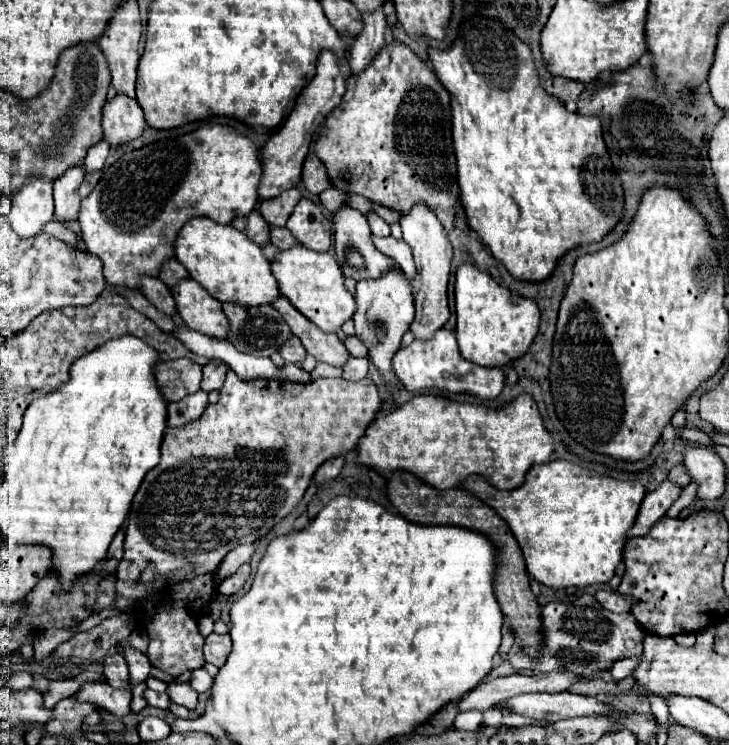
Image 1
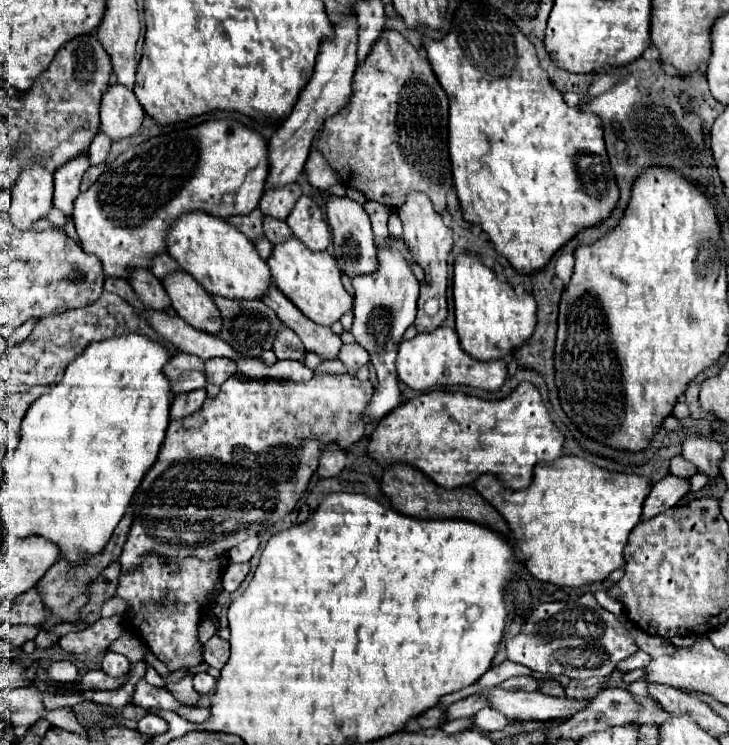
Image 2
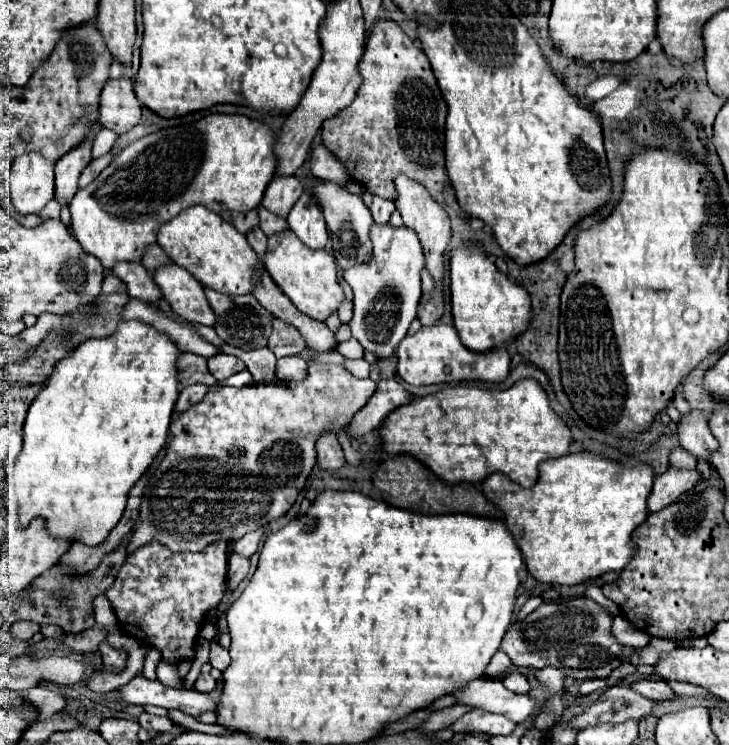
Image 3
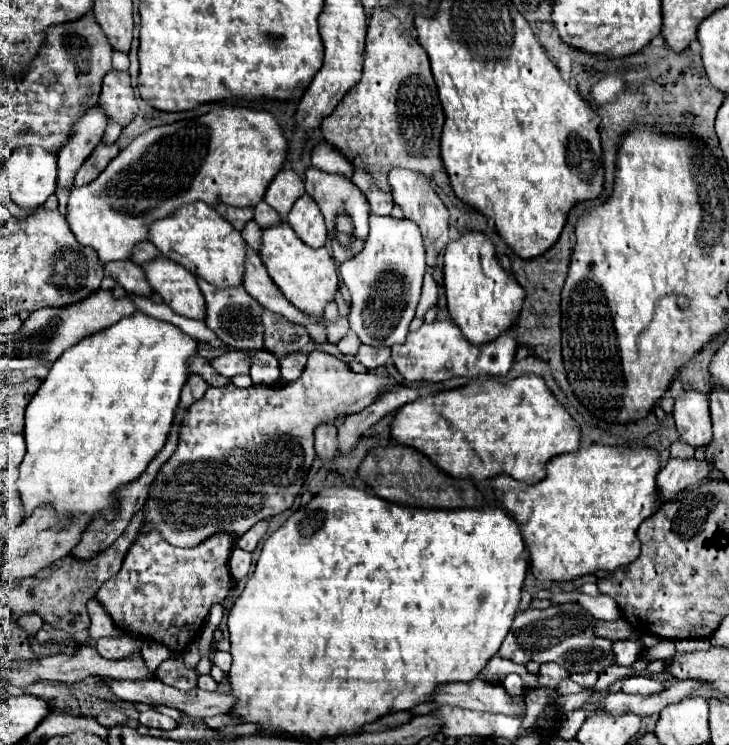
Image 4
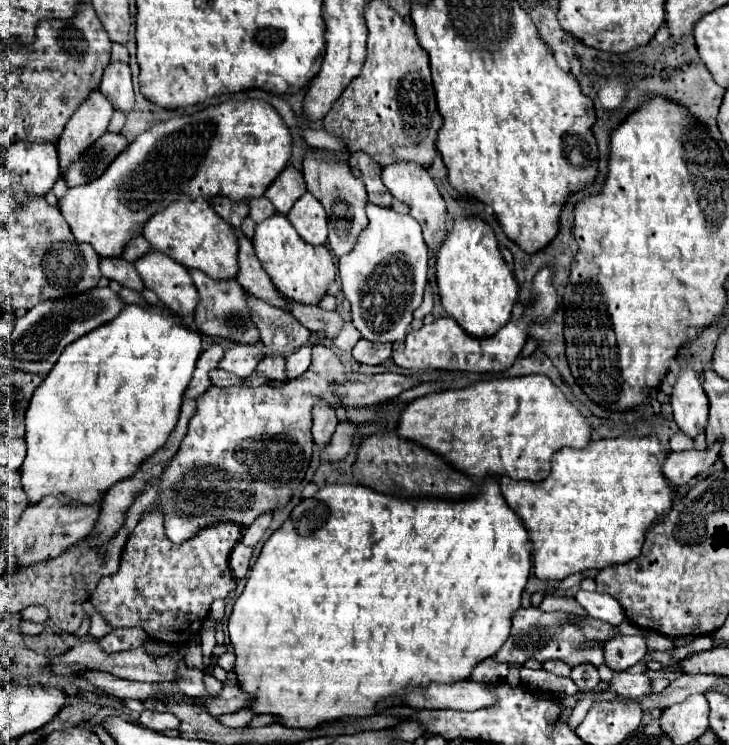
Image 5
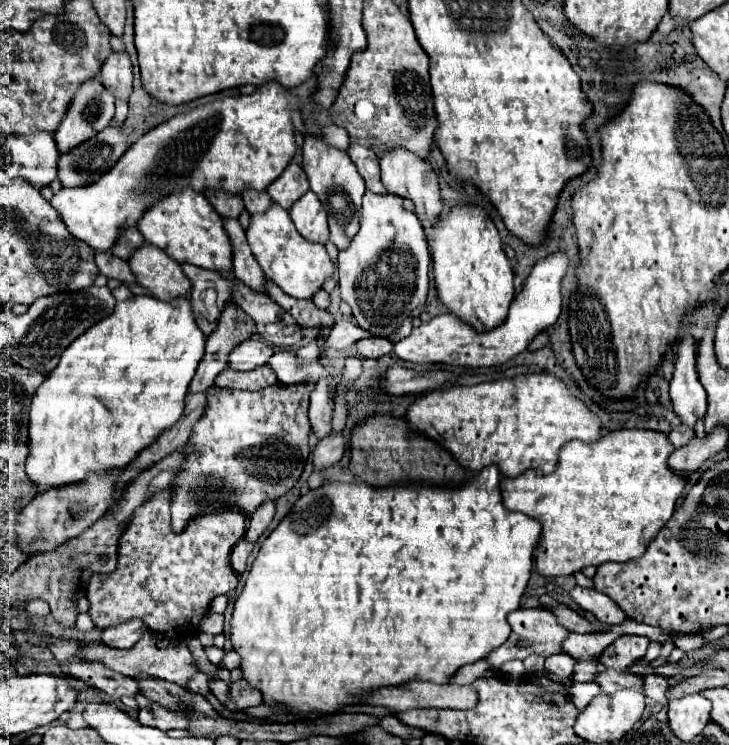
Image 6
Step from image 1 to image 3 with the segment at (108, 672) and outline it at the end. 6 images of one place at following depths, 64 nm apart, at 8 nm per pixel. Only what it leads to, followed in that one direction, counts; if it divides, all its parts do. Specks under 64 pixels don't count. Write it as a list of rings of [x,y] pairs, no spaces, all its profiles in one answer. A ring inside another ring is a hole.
[[[100,642],[100,648],[98,648],[104,664],[108,666],[116,666],[116,668],[124,668],[126,666],[126,658],[128,658],[128,652],[124,648],[114,648],[110,642]]]

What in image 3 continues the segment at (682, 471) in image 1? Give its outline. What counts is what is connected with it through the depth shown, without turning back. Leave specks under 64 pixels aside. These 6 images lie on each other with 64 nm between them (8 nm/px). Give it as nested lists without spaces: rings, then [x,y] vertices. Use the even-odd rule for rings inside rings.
[[[676,448],[670,452],[670,466],[674,468],[696,468],[696,458],[684,448]]]

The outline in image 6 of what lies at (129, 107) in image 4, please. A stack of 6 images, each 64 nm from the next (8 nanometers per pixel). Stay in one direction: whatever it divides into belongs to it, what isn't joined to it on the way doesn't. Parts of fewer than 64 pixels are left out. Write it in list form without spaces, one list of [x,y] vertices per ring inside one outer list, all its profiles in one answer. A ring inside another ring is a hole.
[[[112,50],[100,68],[100,80],[114,96],[128,98],[132,92],[132,62],[128,52]]]

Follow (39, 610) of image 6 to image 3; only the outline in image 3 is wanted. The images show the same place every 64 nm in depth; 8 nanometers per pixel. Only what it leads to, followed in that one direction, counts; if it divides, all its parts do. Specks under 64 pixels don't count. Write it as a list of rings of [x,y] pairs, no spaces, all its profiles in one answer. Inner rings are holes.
[[[20,620],[16,624],[10,626],[10,632],[14,638],[22,638],[22,640],[30,640],[36,632],[40,632],[40,626],[34,624],[34,622],[26,622],[26,620]]]

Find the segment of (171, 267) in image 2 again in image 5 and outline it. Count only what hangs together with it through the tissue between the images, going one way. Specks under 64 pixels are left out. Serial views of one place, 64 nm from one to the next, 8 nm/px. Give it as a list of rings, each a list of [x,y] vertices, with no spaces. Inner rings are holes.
[[[138,234],[138,236],[134,236],[134,238],[126,244],[126,248],[122,250],[122,258],[128,260],[128,262],[134,262],[134,260],[138,260],[142,254],[146,254],[148,250],[150,250],[150,244]]]

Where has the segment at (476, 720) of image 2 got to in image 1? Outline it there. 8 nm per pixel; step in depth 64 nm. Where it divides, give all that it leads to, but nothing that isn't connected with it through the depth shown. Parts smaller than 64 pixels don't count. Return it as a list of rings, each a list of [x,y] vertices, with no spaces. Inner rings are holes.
[[[496,706],[494,708],[488,708],[488,710],[482,712],[482,716],[484,716],[482,718],[482,724],[484,726],[496,726],[496,728],[502,726],[502,710],[500,708],[496,708]]]

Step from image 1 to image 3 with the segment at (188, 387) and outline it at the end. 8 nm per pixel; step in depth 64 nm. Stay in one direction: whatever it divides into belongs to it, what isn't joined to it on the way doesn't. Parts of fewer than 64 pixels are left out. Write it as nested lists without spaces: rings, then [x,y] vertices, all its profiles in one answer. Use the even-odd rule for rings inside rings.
[[[184,352],[178,360],[178,370],[180,370],[180,384],[182,386],[190,386],[190,384],[196,384],[196,382],[202,382],[210,388],[218,386],[218,380],[208,372],[206,358],[202,358],[198,354]]]

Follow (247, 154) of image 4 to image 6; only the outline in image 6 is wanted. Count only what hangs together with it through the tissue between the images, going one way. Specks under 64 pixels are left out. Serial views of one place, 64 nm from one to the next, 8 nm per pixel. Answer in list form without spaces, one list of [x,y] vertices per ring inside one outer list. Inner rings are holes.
[[[270,80],[258,86],[256,92],[250,96],[224,96],[222,100],[214,100],[190,112],[176,114],[174,118],[146,132],[136,144],[132,144],[124,158],[120,158],[120,162],[116,162],[116,166],[108,170],[108,174],[104,174],[100,182],[94,182],[92,186],[62,188],[52,196],[50,204],[52,208],[56,208],[74,238],[86,242],[94,250],[110,250],[122,228],[136,226],[142,212],[150,204],[174,190],[194,188],[198,192],[204,192],[206,188],[224,188],[232,194],[242,192],[244,186],[250,186],[254,190],[266,190],[268,184],[284,172],[296,152],[292,114],[298,110],[298,96],[294,96],[286,86],[278,84],[276,80]]]

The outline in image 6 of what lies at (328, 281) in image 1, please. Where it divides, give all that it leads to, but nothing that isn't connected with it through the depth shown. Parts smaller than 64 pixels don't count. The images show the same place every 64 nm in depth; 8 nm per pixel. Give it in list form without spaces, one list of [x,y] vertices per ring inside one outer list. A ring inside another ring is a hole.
[[[272,202],[266,212],[252,214],[250,226],[246,228],[246,240],[266,278],[272,278],[272,282],[276,282],[286,294],[294,298],[312,298],[314,292],[322,288],[322,282],[334,272],[334,264],[324,244],[314,244],[302,238],[294,228],[288,210],[284,210],[276,202]]]

